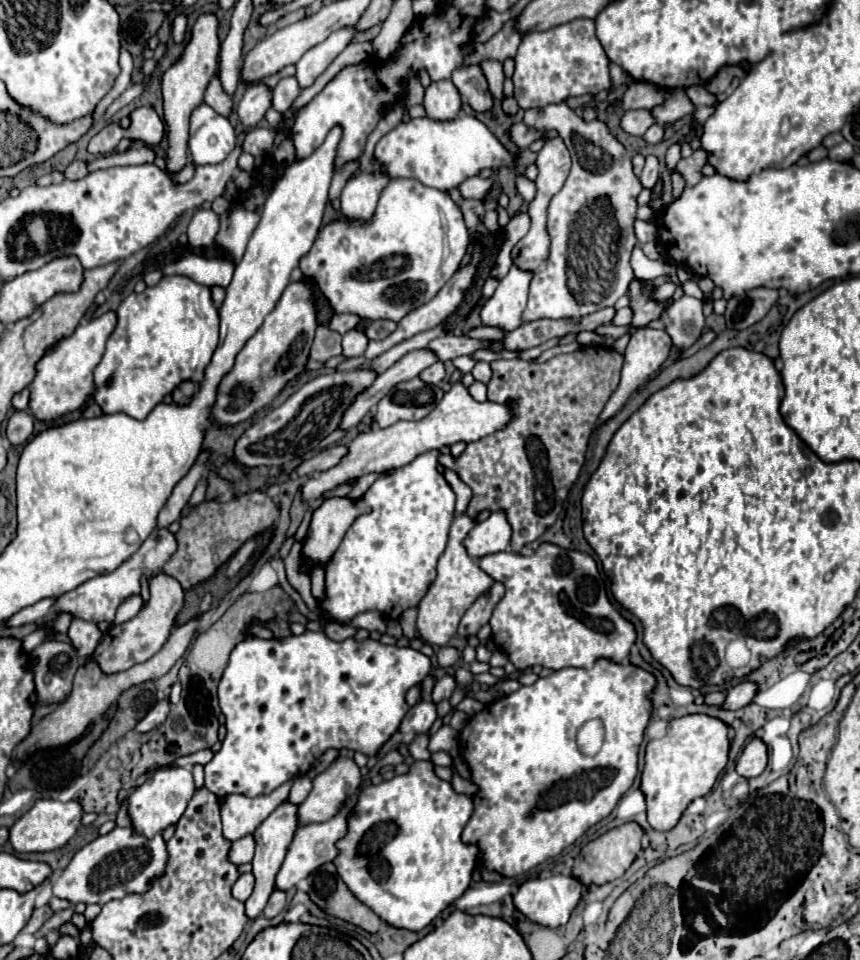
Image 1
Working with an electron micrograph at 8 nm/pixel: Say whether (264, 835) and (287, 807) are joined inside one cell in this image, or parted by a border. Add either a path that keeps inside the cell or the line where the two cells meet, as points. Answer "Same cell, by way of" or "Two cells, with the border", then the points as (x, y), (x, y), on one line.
Same cell, by way of (266, 825)

